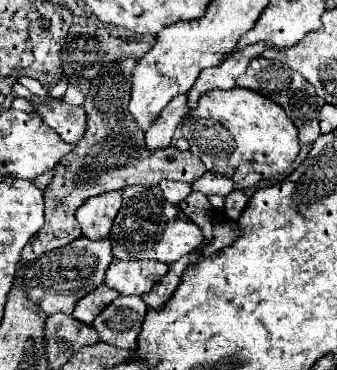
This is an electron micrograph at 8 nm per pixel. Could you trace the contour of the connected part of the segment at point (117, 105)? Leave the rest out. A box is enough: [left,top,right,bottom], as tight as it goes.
[18,57,206,269]

